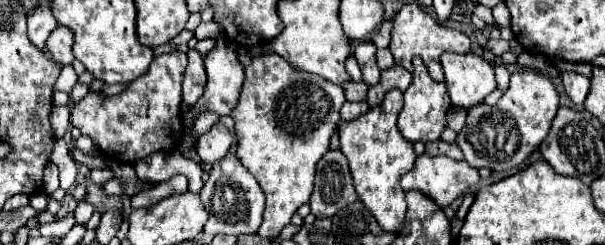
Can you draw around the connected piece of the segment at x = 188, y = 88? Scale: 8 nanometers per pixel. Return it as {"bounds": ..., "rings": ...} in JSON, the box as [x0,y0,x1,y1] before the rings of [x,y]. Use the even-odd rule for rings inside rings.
{"bounds":[183,51,205,107],"rings":[[[187,51],[187,69],[183,75],[183,103],[187,107],[195,105],[199,97],[205,91],[205,67],[203,67],[203,57],[199,51]]]}

